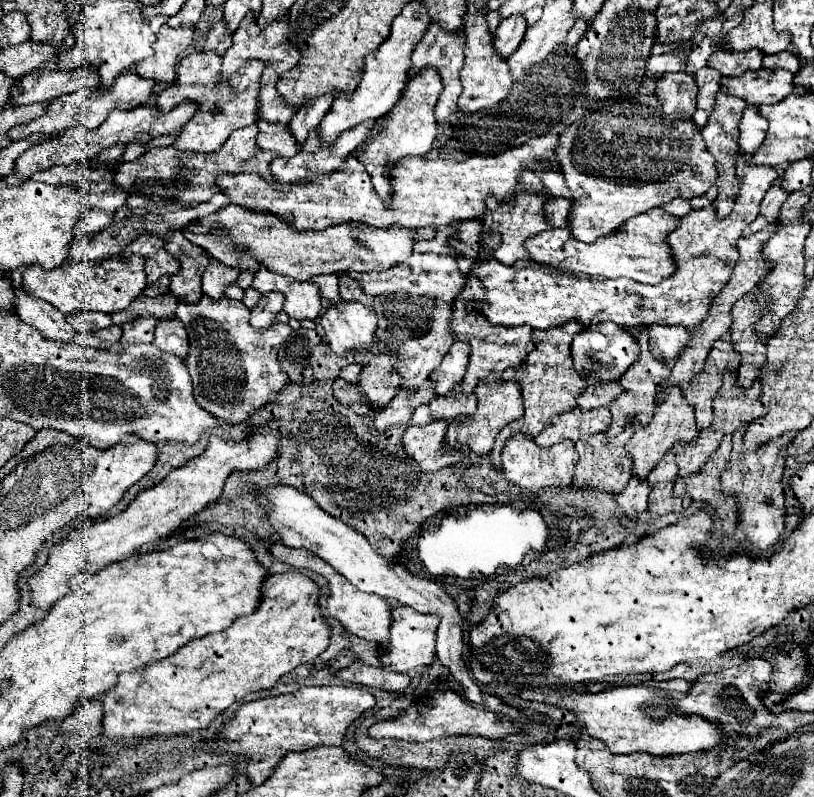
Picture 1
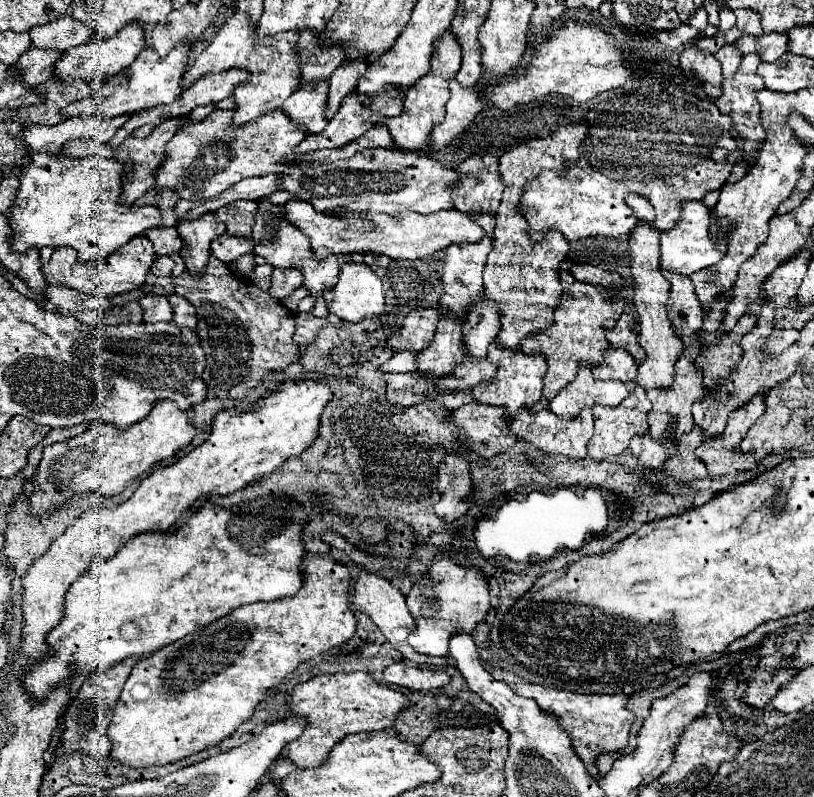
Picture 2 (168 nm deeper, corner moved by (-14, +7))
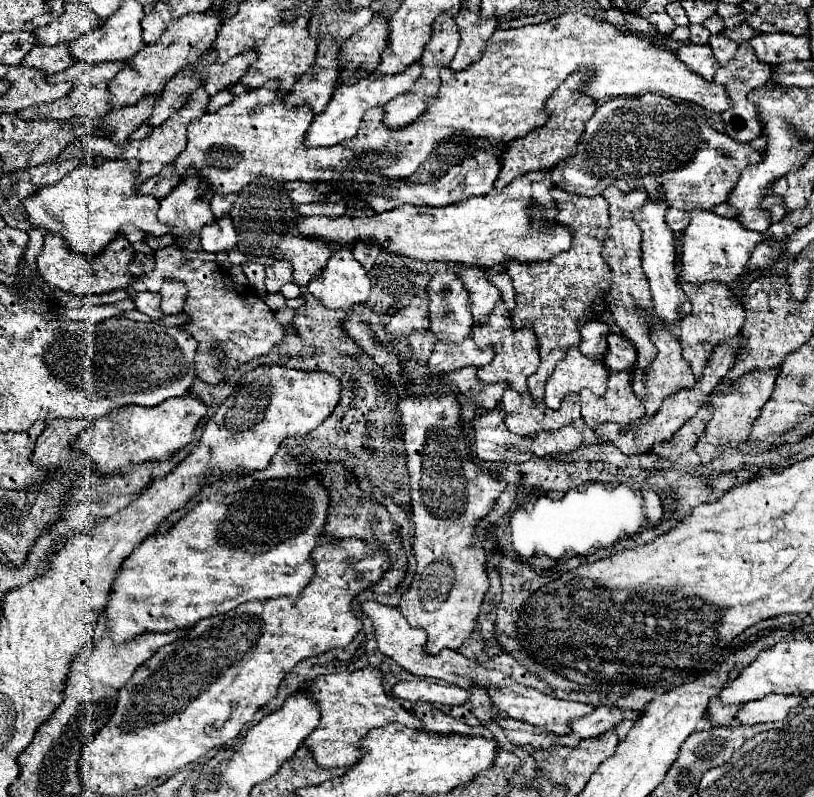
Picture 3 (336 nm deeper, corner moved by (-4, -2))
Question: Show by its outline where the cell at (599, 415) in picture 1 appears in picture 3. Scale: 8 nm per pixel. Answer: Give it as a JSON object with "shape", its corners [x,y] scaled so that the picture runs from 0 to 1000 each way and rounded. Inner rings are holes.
{"shape":[[[710,434],[698,437],[695,449],[688,452],[671,479],[668,504],[676,514],[688,512],[690,499],[715,487],[727,489],[730,494],[742,494],[747,477],[747,464],[740,454],[717,447]]]}

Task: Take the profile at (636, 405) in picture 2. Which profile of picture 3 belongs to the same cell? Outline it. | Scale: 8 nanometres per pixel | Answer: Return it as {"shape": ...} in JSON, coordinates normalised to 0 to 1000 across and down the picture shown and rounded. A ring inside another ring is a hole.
{"shape":[[[752,467],[747,472],[747,487],[742,497],[715,489],[713,502],[715,524],[722,529],[722,535],[757,529],[767,540],[771,540],[776,529],[791,524],[791,509],[774,484],[774,467]]]}

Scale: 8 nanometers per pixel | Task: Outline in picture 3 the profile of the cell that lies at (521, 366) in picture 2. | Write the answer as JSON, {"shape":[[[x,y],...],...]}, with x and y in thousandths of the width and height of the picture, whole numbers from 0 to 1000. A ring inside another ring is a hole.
{"shape":[[[612,379],[609,386],[604,389],[604,394],[595,404],[590,404],[587,409],[580,409],[580,424],[582,424],[587,437],[607,437],[607,452],[587,464],[590,479],[607,482],[607,479],[622,477],[627,487],[631,487],[634,492],[644,494],[646,487],[649,487],[646,484],[649,472],[663,457],[663,449],[661,449],[661,427],[658,427],[656,412],[654,409],[631,412],[629,409],[629,394],[624,391],[622,381]]]}

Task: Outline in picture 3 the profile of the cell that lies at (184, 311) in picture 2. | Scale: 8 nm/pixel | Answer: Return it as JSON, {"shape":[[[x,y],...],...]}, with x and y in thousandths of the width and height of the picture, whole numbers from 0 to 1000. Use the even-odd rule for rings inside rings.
{"shape":[[[204,351],[199,364],[199,391],[201,394],[216,394],[224,391],[226,376],[229,376],[229,359],[221,351]]]}

